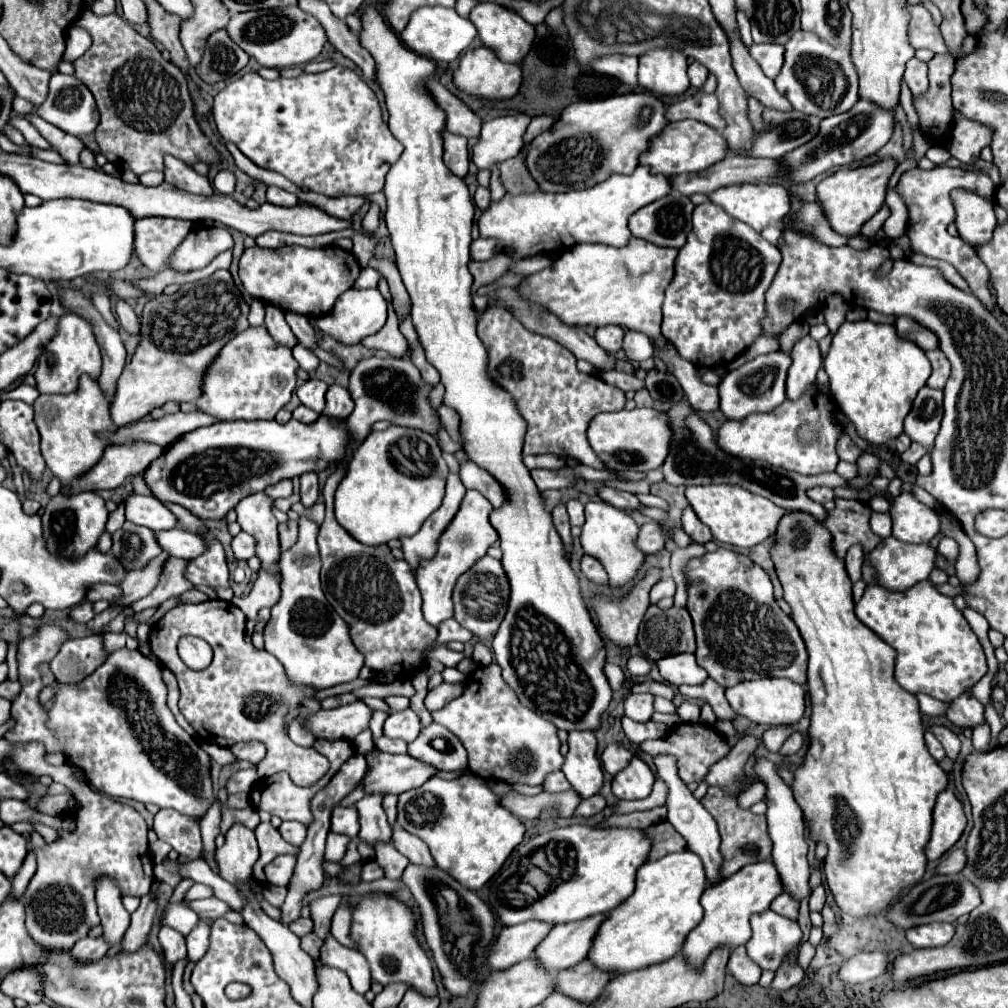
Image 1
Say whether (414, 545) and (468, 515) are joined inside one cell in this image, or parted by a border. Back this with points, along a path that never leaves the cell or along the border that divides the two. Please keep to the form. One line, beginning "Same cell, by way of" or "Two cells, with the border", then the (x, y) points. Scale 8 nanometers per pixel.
Two cells, with the border (435, 556), (437, 555), (439, 540), (443, 532), (447, 530), (451, 520), (457, 515), (465, 496)

